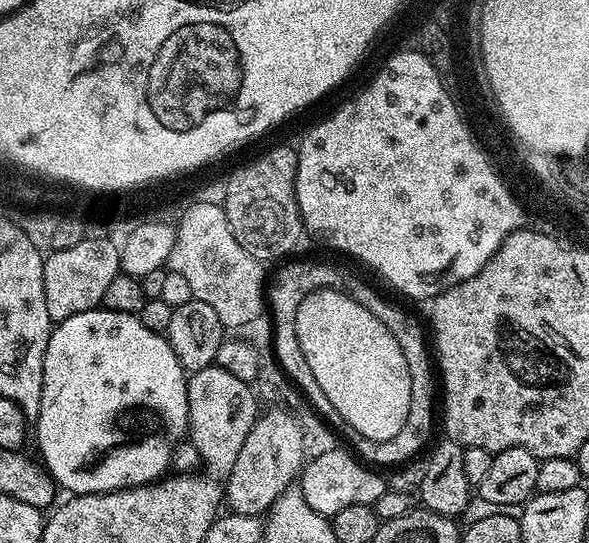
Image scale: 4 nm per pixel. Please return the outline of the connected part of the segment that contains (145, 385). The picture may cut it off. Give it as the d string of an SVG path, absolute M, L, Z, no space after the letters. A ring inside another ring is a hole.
M105 307L85 310L81 314L73 314L73 318L58 321L52 327L49 346L43 359L43 385L41 386L41 410L33 417L33 440L39 443L38 459L41 461L51 479L67 494L84 496L85 494L105 494L126 488L140 488L143 484L154 484L168 475L167 467L171 464L171 455L179 443L189 436L189 402L187 401L188 373L183 371L177 354L173 354L173 346L166 335L149 330L145 322L141 322L136 314L121 314Z

